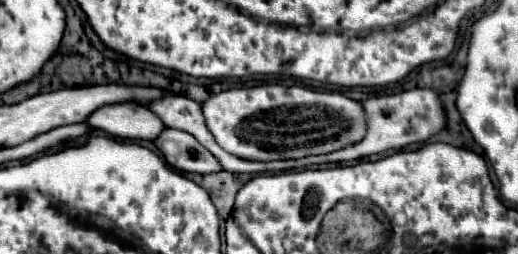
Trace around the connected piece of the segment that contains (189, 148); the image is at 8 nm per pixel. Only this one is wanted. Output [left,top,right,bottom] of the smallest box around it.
[155,128,223,174]

